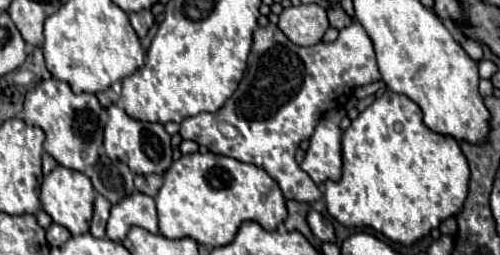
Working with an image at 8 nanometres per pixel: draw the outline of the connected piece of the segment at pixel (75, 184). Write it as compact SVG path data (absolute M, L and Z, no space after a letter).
M56 166L48 176L44 176L44 182L40 186L42 208L54 222L58 222L60 226L66 226L72 236L80 236L80 234L88 232L90 220L92 220L94 198L96 198L96 192L92 188L90 178L82 172L76 172L76 170L64 168L64 166Z

